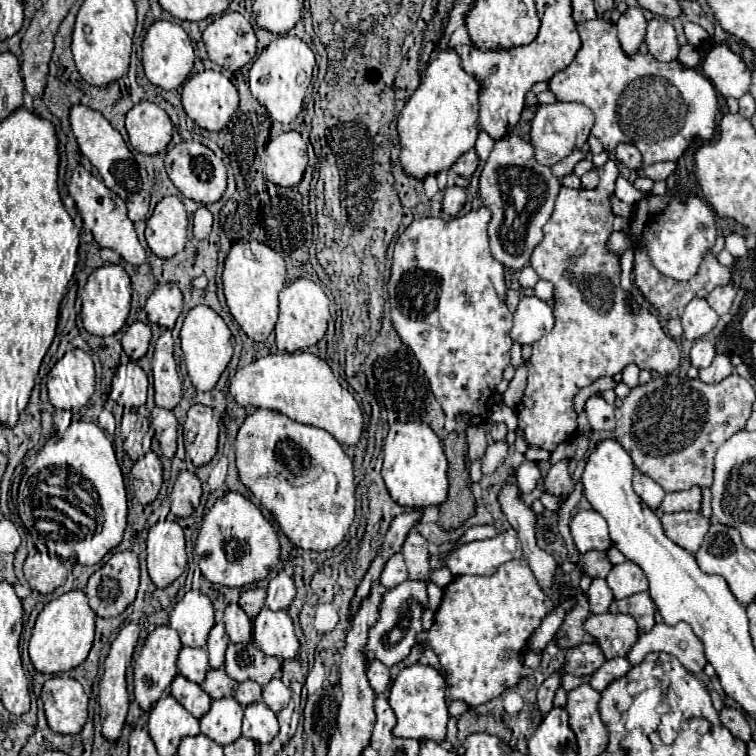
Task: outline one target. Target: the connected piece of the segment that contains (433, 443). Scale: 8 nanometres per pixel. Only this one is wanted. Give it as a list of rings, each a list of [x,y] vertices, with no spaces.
[[[394,423],[384,439],[384,467],[382,477],[390,497],[410,509],[424,513],[430,505],[442,505],[448,497],[448,459],[442,449],[442,441],[424,423]]]

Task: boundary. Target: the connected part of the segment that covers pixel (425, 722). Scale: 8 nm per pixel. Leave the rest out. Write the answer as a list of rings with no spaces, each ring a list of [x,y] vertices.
[[[410,665],[400,671],[390,687],[390,707],[396,713],[396,727],[392,733],[396,737],[412,737],[412,739],[432,739],[444,741],[446,723],[448,723],[448,705],[446,705],[446,681],[444,677],[430,665]]]

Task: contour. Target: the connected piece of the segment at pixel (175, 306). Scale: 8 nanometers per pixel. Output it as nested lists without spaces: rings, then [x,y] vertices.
[[[158,285],[156,291],[146,301],[148,319],[162,327],[174,327],[178,315],[182,313],[182,293],[176,285]]]

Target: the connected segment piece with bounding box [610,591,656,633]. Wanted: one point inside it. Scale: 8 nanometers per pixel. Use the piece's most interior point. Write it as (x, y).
(640, 606)

